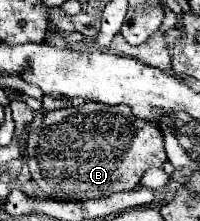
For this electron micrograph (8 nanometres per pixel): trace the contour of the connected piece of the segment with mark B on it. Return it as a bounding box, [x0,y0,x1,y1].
[26,102,166,200]

